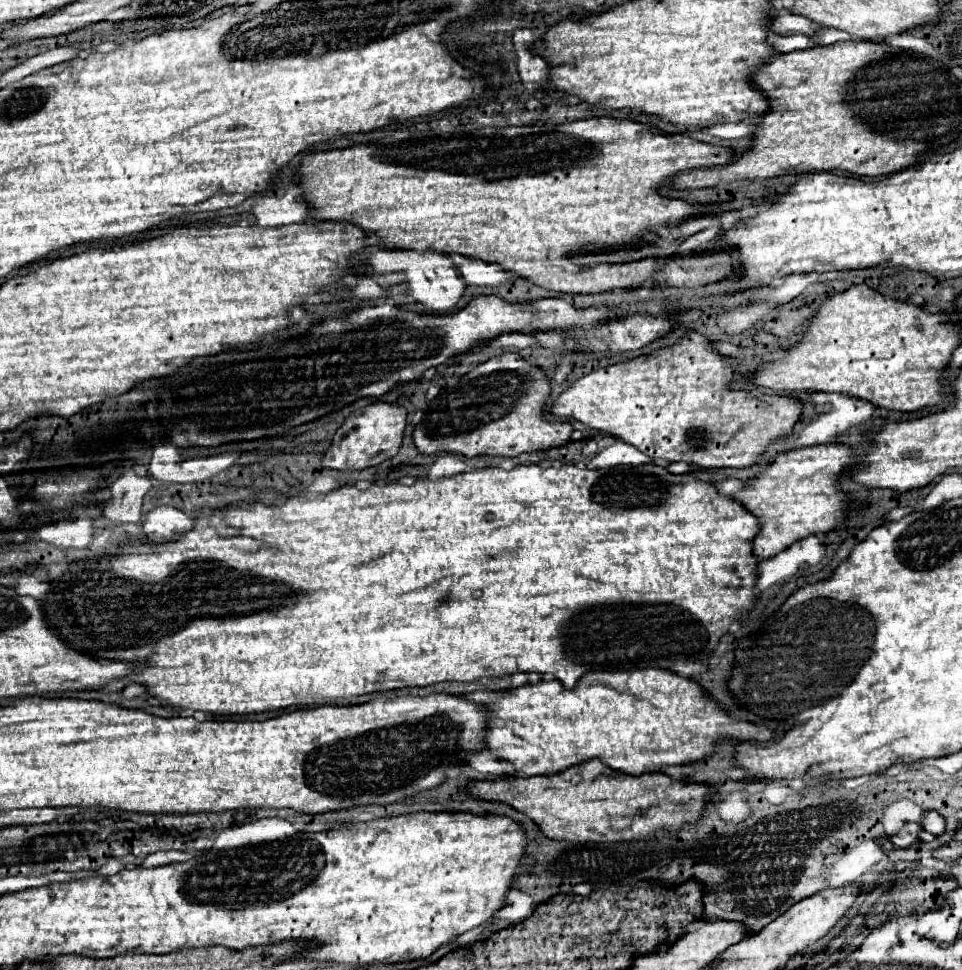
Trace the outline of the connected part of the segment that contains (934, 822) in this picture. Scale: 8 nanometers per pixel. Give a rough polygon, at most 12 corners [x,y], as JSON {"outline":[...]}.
{"outline":[[924,812],[922,828],[934,836],[944,832],[938,812]]}

